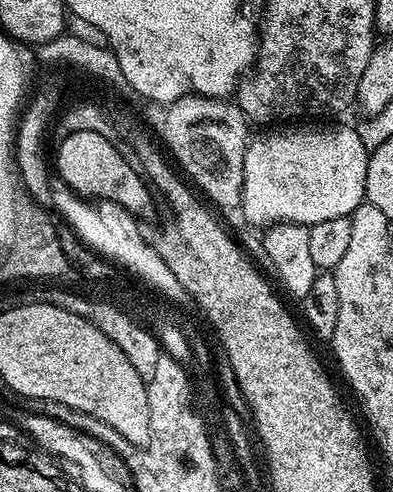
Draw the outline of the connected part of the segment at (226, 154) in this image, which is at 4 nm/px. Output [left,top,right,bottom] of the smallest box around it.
[164,95,251,208]

